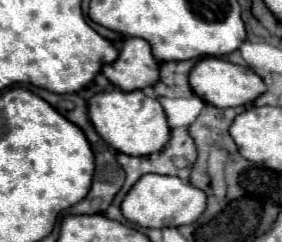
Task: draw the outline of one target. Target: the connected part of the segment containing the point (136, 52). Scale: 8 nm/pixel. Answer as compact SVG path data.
M126 38L122 42L122 48L120 48L120 56L116 62L112 64L106 64L102 68L102 74L114 84L118 86L120 90L124 92L132 92L132 90L144 90L146 86L154 86L160 78L160 64L158 60L152 56L152 50L150 50L150 44L142 38Z

